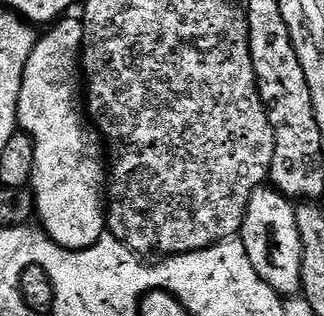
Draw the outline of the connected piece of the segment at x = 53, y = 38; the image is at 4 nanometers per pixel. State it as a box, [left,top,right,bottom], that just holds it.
[17,18,109,252]

